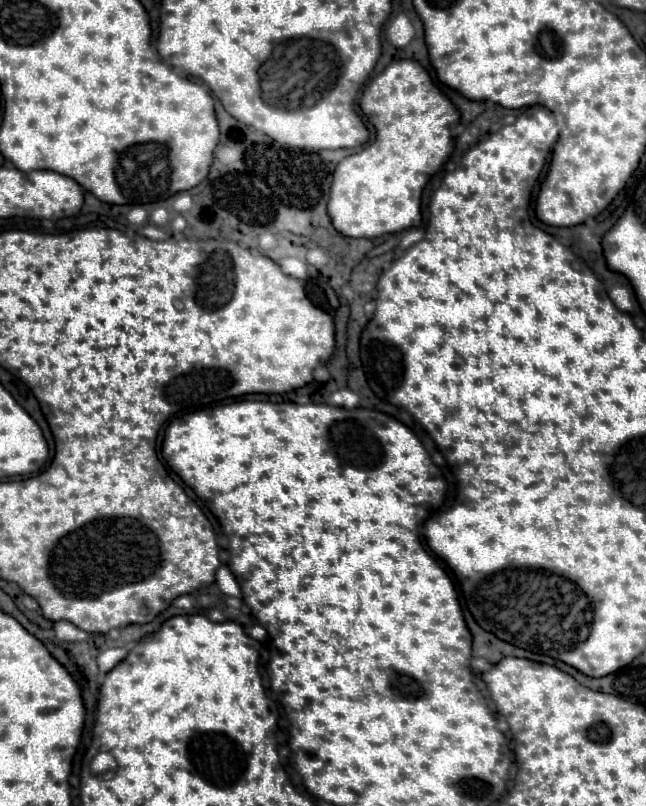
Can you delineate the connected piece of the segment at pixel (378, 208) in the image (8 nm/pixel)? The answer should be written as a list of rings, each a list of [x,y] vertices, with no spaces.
[[[398,60],[376,76],[362,92],[360,110],[376,128],[376,138],[364,150],[346,156],[332,174],[328,200],[328,216],[332,226],[350,238],[378,238],[422,224],[420,196],[428,178],[442,166],[452,152],[450,130],[460,122],[460,114],[452,102],[434,86],[428,72],[414,60]]]

